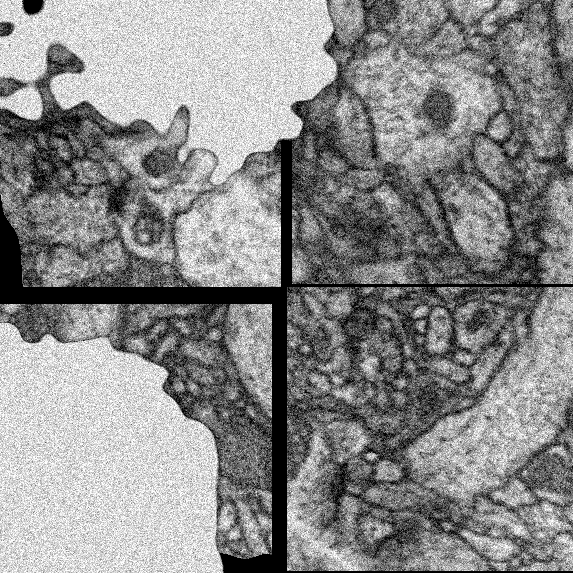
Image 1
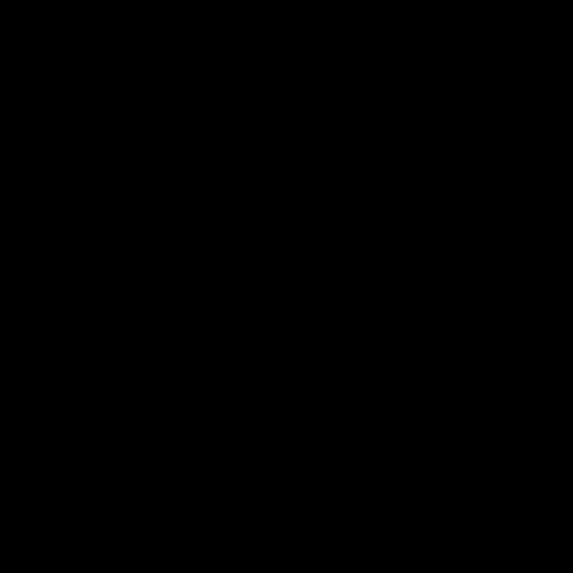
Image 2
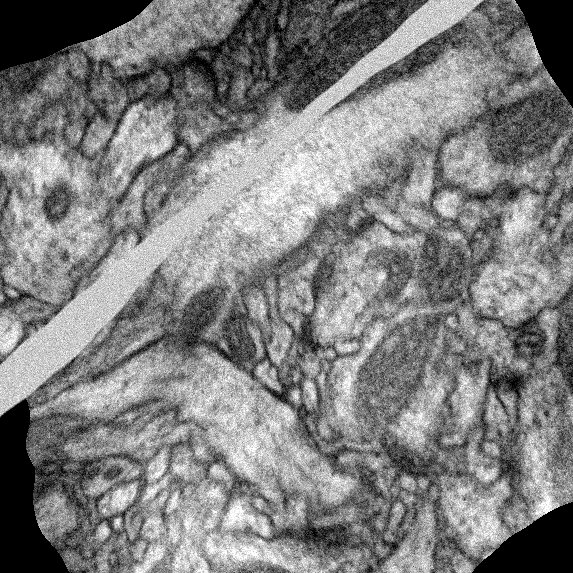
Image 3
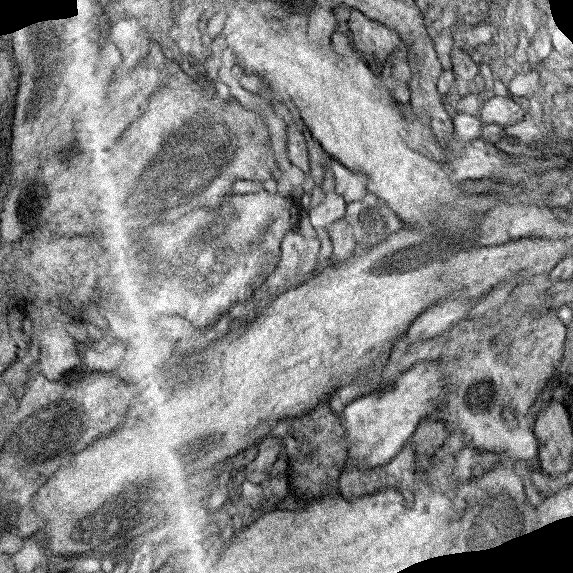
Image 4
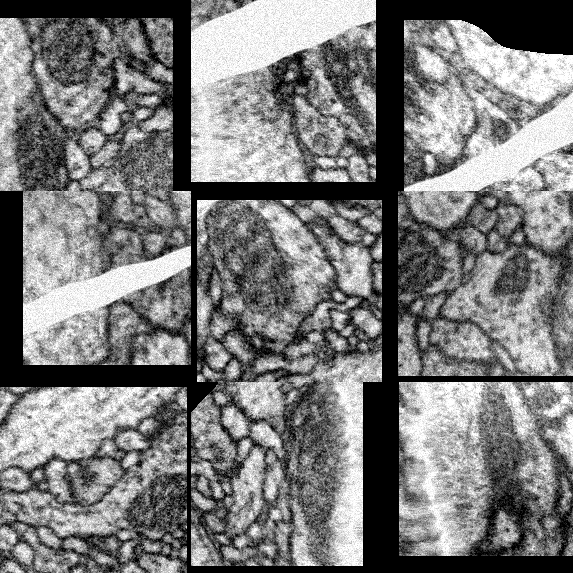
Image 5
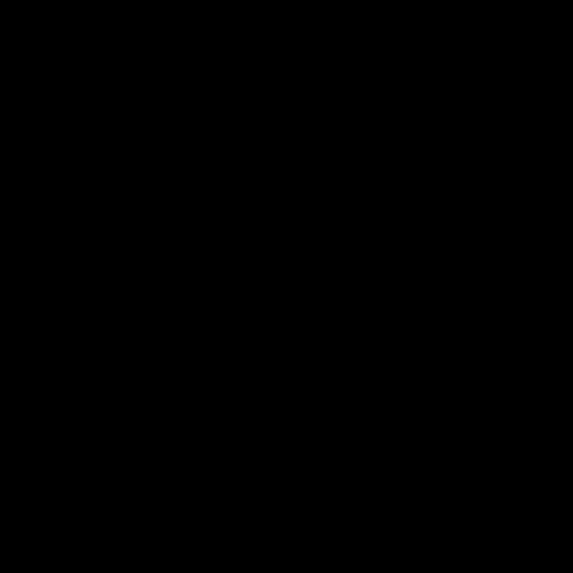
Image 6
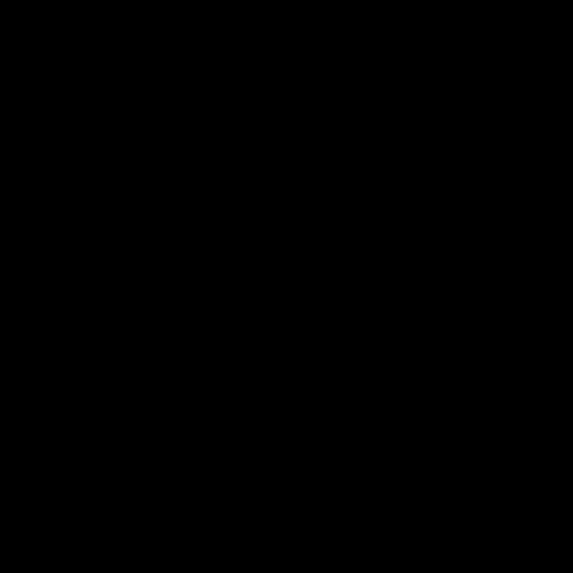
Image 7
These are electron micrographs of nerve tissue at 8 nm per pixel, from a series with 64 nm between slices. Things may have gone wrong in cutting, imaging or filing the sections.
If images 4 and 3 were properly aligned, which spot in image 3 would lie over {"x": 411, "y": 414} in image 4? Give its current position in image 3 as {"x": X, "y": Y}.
{"x": 112, "y": 157}

